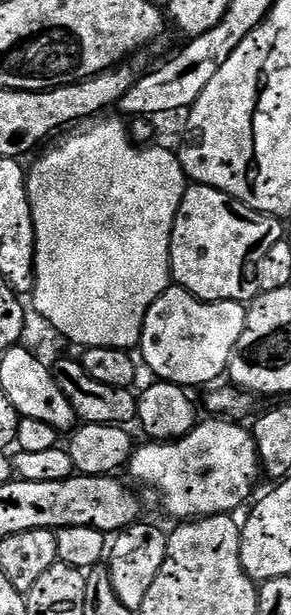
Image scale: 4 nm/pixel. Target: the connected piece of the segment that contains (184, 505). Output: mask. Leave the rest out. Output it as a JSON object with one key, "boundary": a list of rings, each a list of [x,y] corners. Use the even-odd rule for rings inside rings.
{"boundary":[[[233,419],[202,420],[187,436],[178,441],[154,441],[138,444],[129,460],[127,473],[141,485],[154,489],[161,496],[161,505],[177,519],[196,519],[198,517],[219,517],[232,514],[253,493],[257,480],[262,480],[261,456],[257,450],[257,440],[252,432]]]}

